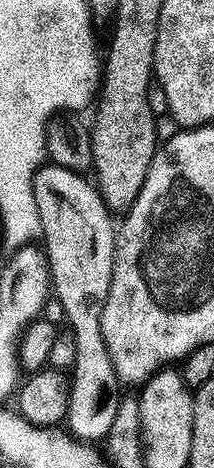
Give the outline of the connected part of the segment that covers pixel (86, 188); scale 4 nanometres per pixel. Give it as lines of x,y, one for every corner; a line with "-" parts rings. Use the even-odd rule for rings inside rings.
48,162
34,172
33,192
44,251
50,264
52,290
73,328
70,334
76,346
76,362
70,372
66,428
76,441
96,444
103,441
111,429
122,397
122,386
102,328
103,310
111,289
117,233
115,219
101,193
86,178
79,172

